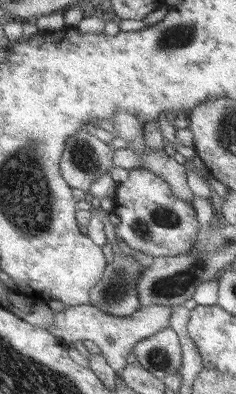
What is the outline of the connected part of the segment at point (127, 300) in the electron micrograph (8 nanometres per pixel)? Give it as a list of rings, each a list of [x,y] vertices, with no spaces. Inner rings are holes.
[[[140,252],[114,255],[112,262],[108,262],[104,279],[92,289],[91,305],[113,317],[131,317],[141,309],[136,283],[145,268],[138,257]]]

